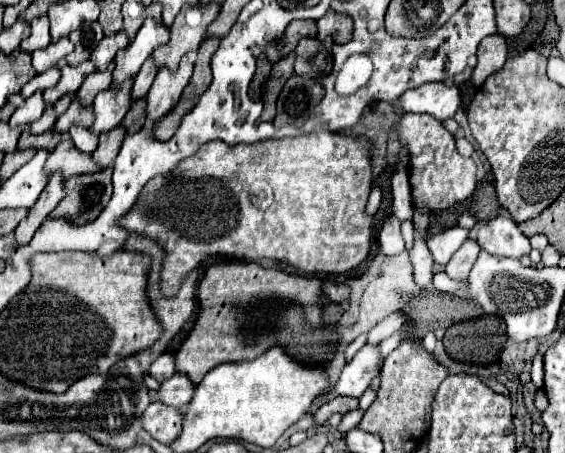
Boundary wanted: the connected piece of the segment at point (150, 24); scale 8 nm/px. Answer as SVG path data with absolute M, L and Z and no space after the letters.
M147 18L139 28L137 36L125 50L119 50L115 56L115 72L113 82L123 82L123 78L135 76L143 62L151 56L151 52L169 40L169 28L153 18Z

